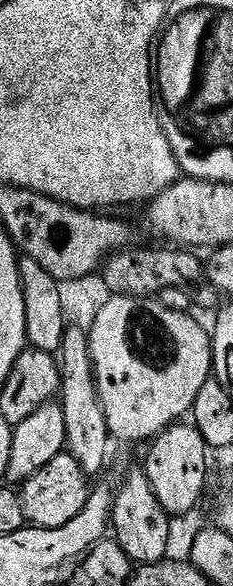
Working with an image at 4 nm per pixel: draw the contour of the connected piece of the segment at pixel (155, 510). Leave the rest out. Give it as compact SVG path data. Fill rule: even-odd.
M145 468L134 469L117 486L114 495L114 509L111 513L111 524L115 540L131 562L138 565L159 564L167 558L170 547L171 516L164 513L160 499L152 491L152 483L148 483Z

